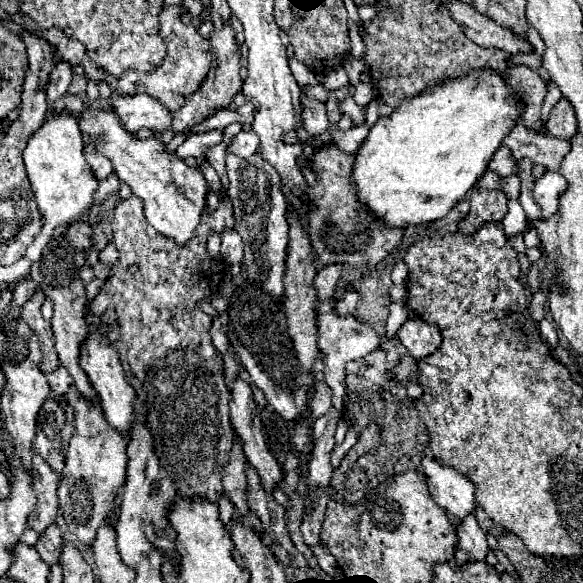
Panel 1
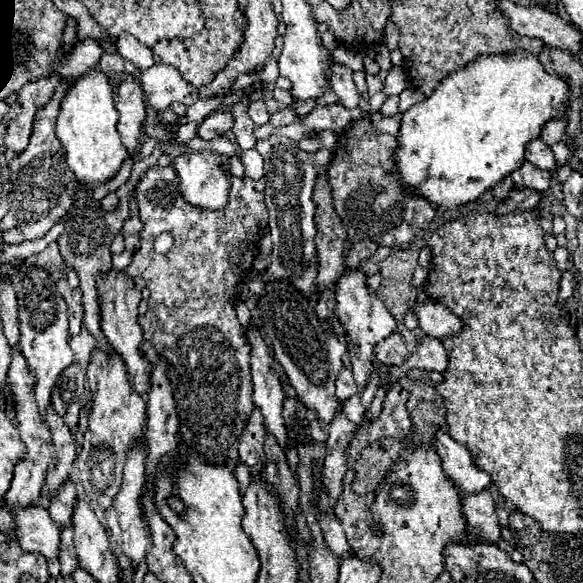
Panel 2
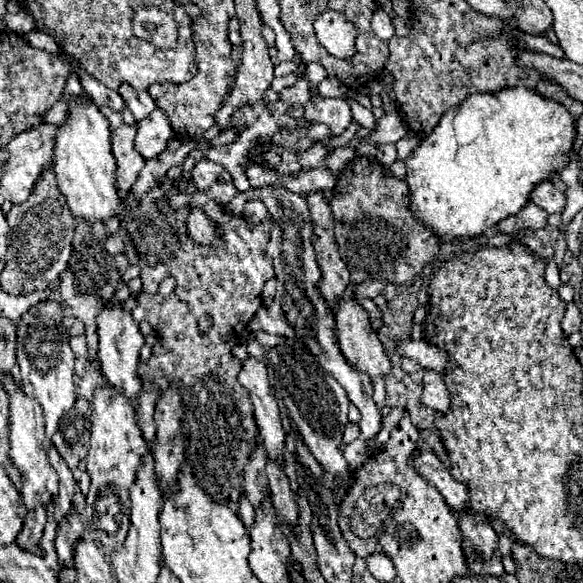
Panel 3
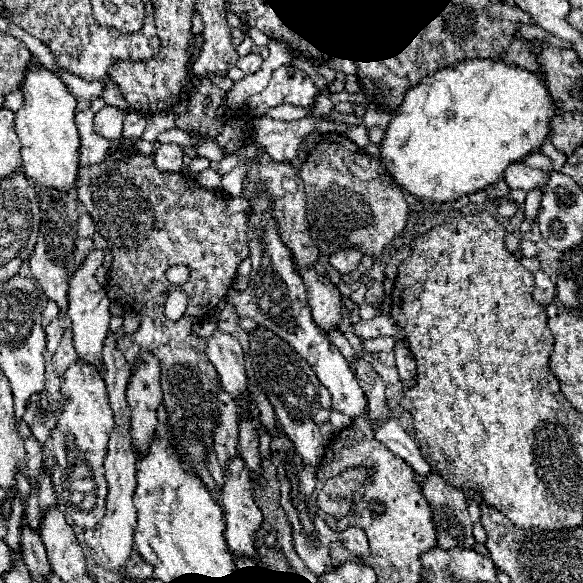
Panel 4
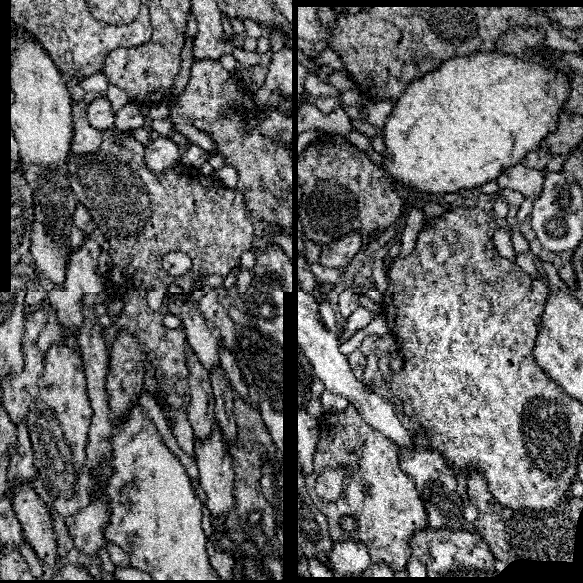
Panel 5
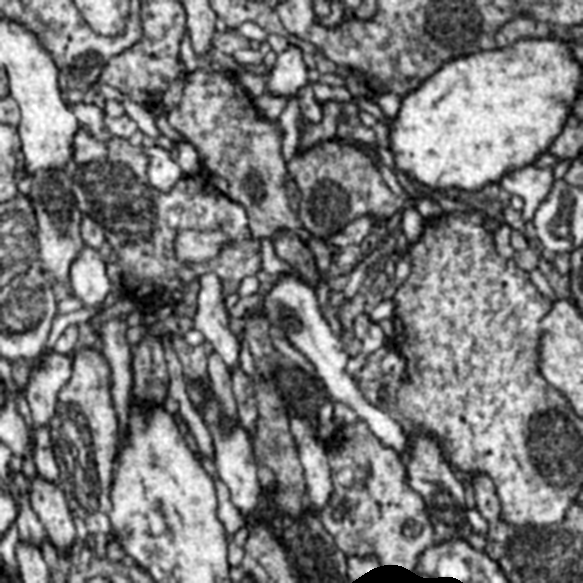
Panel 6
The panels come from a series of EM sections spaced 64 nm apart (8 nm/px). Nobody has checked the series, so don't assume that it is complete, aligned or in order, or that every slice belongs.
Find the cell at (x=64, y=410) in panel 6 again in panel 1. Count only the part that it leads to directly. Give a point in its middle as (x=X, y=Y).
(x=89, y=492)

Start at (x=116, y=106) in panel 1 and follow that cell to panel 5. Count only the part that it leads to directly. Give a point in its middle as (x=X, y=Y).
(x=100, y=115)

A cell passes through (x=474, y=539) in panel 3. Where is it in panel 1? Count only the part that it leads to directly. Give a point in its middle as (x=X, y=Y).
(x=471, y=542)

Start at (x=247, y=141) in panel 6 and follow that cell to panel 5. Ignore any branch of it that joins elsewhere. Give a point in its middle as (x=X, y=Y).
(x=213, y=103)

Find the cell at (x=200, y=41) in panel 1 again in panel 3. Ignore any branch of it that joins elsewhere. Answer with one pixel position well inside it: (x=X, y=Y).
(x=191, y=108)

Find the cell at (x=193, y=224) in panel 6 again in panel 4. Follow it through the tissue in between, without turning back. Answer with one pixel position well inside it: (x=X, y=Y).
(x=152, y=220)

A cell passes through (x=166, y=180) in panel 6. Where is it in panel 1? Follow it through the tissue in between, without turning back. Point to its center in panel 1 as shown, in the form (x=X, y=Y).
(x=195, y=146)

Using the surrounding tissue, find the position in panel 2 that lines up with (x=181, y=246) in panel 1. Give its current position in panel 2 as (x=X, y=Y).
(x=210, y=221)

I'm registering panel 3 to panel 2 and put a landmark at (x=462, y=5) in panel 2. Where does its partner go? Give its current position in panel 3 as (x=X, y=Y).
(x=459, y=45)

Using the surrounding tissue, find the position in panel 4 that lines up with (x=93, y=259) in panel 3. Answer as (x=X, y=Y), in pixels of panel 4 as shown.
(x=62, y=241)

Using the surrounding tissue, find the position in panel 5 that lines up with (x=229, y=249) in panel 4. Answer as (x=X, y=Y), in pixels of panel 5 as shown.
(x=227, y=240)

